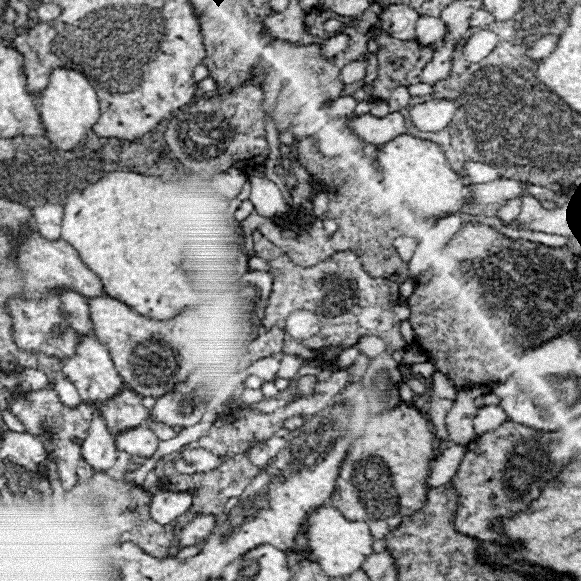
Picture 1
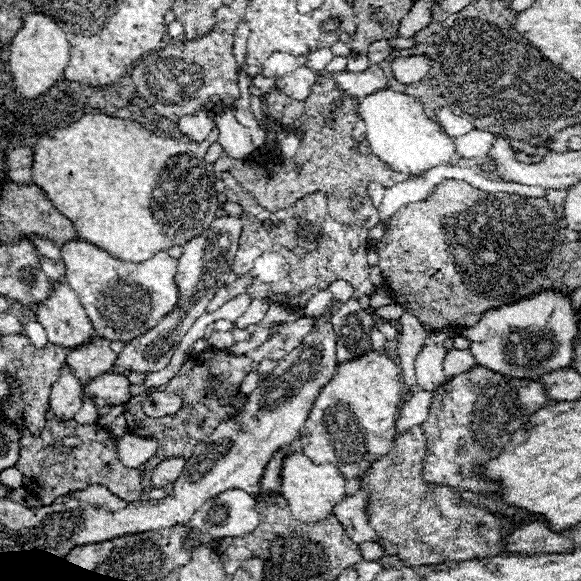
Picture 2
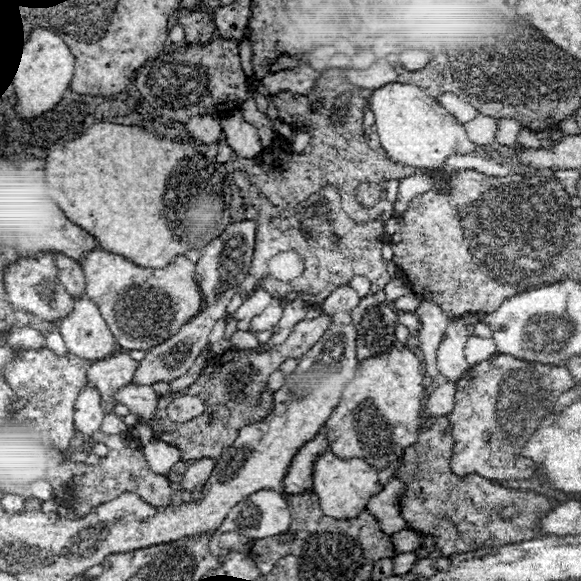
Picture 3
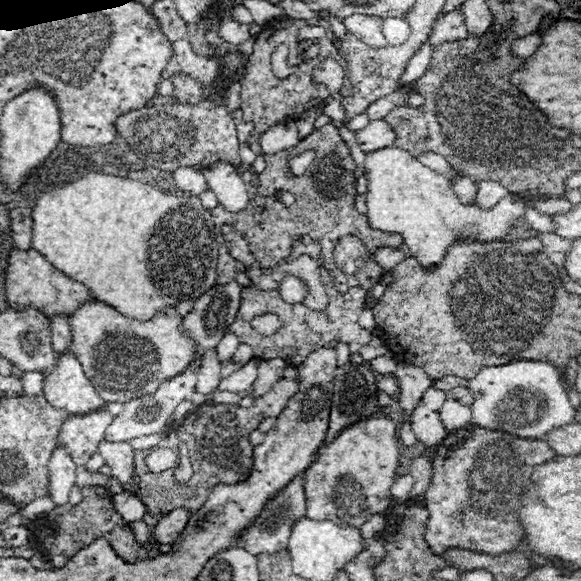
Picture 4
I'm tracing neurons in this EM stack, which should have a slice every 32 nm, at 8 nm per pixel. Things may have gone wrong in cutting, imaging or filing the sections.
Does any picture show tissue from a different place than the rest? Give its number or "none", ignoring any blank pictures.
none

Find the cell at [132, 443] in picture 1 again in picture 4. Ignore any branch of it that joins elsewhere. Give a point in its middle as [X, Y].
[119, 457]

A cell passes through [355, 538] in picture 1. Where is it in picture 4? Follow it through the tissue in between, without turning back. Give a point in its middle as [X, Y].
[319, 548]

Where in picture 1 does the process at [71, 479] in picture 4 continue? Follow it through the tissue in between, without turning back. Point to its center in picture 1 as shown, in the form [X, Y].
[100, 448]

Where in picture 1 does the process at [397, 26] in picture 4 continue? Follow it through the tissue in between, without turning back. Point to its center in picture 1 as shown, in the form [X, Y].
[429, 30]

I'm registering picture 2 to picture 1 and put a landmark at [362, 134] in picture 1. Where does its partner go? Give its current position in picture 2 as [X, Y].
[340, 85]

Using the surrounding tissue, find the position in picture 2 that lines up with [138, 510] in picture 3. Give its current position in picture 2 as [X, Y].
[108, 503]

